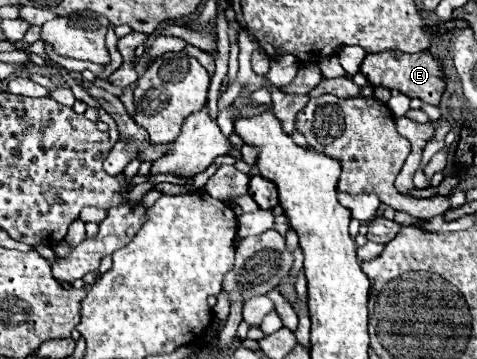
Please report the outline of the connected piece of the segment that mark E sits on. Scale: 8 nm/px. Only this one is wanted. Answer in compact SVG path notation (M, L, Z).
M383 52L383 54L367 54L363 64L361 64L361 70L359 70L369 86L377 88L377 86L383 86L383 88L397 88L401 94L409 96L409 98L419 98L427 104L433 104L437 106L439 104L439 98L445 90L445 82L443 82L443 72L441 72L441 64L429 54L429 52L417 52L417 54L407 54L407 52Z

